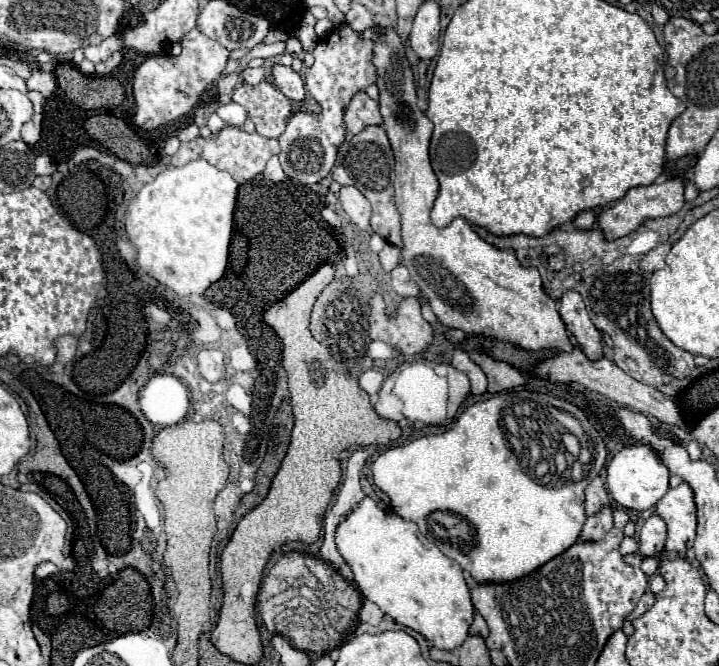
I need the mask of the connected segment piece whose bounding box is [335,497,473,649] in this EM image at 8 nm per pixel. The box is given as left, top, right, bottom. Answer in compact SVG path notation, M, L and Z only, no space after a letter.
M365 497L347 517L337 525L335 543L341 557L347 561L355 575L355 583L365 599L379 605L385 615L391 615L397 623L419 631L427 641L439 649L455 649L469 635L469 625L473 623L473 603L469 587L465 583L461 567L443 555L413 521L401 519L393 511L383 511L373 499Z

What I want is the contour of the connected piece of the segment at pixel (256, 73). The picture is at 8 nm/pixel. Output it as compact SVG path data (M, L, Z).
M257 67L257 69L245 69L245 71L241 71L241 77L243 77L243 81L245 83L249 83L249 85L257 85L257 83L261 83L263 79L265 79L265 69L263 67Z

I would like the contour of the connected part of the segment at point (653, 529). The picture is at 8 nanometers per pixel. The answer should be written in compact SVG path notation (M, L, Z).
M651 515L639 531L639 553L641 557L659 557L665 547L667 527L659 515Z

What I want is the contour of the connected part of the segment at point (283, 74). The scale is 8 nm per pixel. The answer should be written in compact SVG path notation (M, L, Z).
M275 63L271 67L271 79L273 79L273 85L285 93L289 99L293 101L303 101L305 97L305 83L301 79L301 75L297 71L293 71L291 67L285 67L281 63Z

